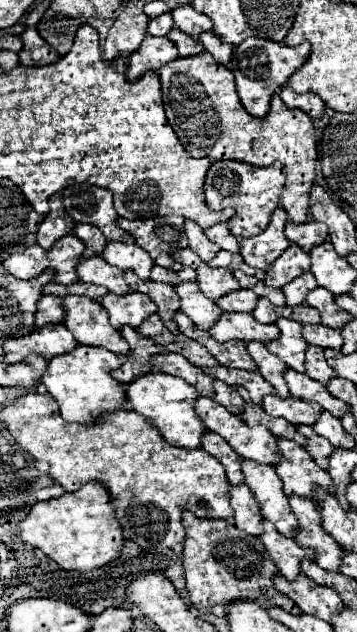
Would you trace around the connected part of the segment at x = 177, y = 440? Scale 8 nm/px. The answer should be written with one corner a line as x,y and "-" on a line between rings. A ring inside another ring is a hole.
146,373
126,383
124,387
126,387
124,407
148,419
160,431
166,443
186,449
200,447
200,435
202,431
206,431
206,427
194,413
194,399
198,397
198,391
190,383
178,377
170,377
168,373

